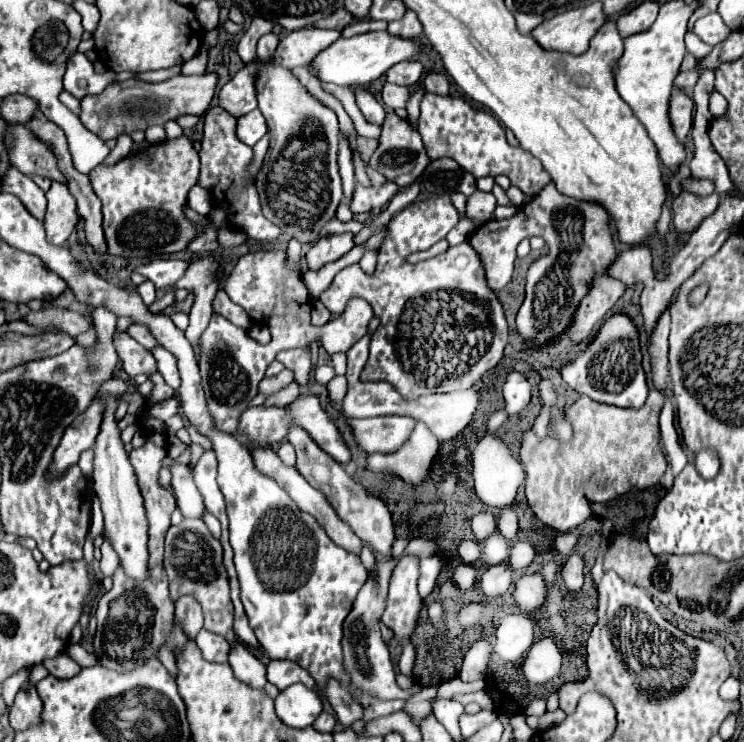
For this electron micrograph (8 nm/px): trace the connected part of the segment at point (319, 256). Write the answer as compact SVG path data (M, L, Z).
M328 234L308 250L306 254L308 270L320 270L324 264L342 258L352 248L354 242L350 234Z

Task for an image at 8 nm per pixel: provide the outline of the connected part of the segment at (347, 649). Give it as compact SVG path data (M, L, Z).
M376 556L376 566L372 574L368 576L366 584L358 592L352 612L344 620L344 660L346 660L346 670L352 674L350 678L354 680L354 686L362 688L364 692L374 692L380 698L394 700L394 698L410 698L412 695L419 693L422 687L414 684L412 688L403 690L398 688L394 677L394 668L392 668L392 659L389 649L380 636L380 618L386 608L386 596L388 596L388 584L392 578L392 570L398 564L402 556Z

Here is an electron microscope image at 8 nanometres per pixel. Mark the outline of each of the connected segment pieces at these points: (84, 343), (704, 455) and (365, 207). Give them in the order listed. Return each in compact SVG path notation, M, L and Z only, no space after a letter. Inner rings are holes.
M90 326L86 332L78 334L74 340L76 340L76 344L78 344L78 346L92 350L92 348L96 346L96 342L98 342L98 336L96 336L96 326Z
M706 448L696 456L696 470L702 478L712 480L720 472L720 456L714 448Z
M356 182L354 194L352 194L348 206L354 214L372 212L372 210L378 210L378 208L384 208L396 192L398 192L398 186L394 182L384 182L380 186L374 186L374 184L362 186L360 182Z

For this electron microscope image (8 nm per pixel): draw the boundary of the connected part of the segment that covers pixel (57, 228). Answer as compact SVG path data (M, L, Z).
M52 182L50 190L46 192L48 208L44 214L44 228L46 228L46 240L54 246L66 244L68 236L72 234L78 214L76 214L76 200L68 192L64 184Z

